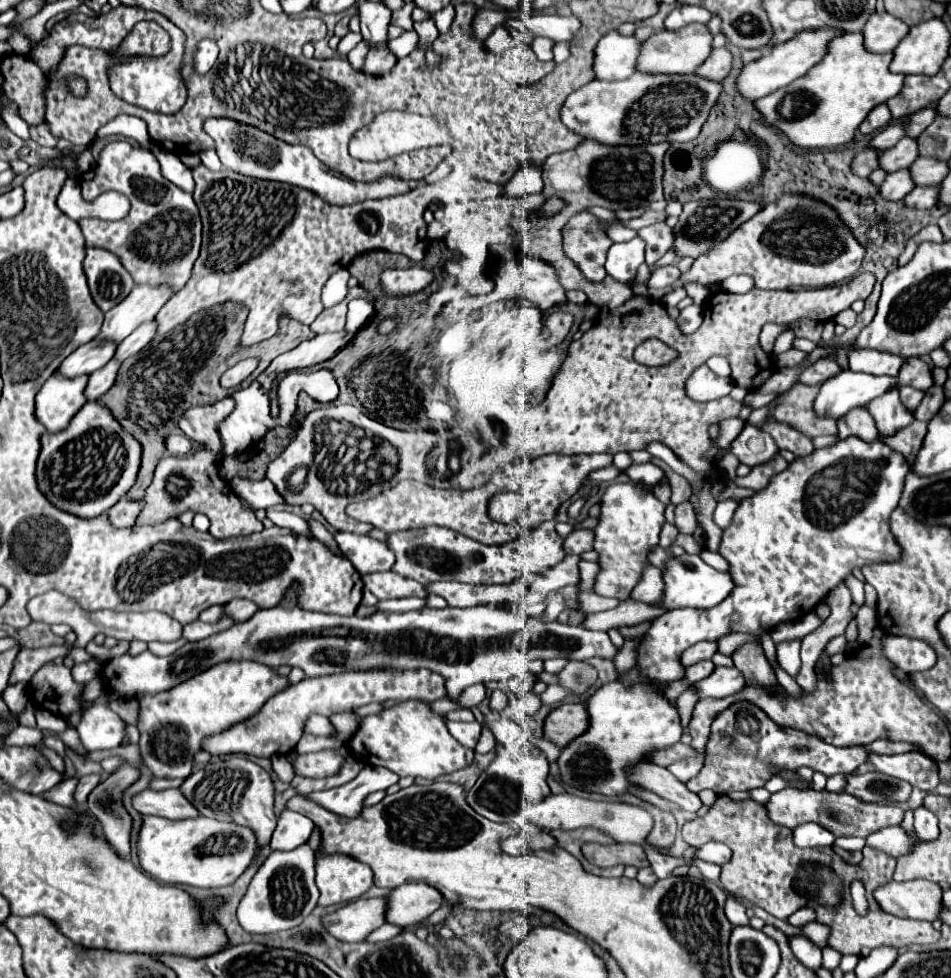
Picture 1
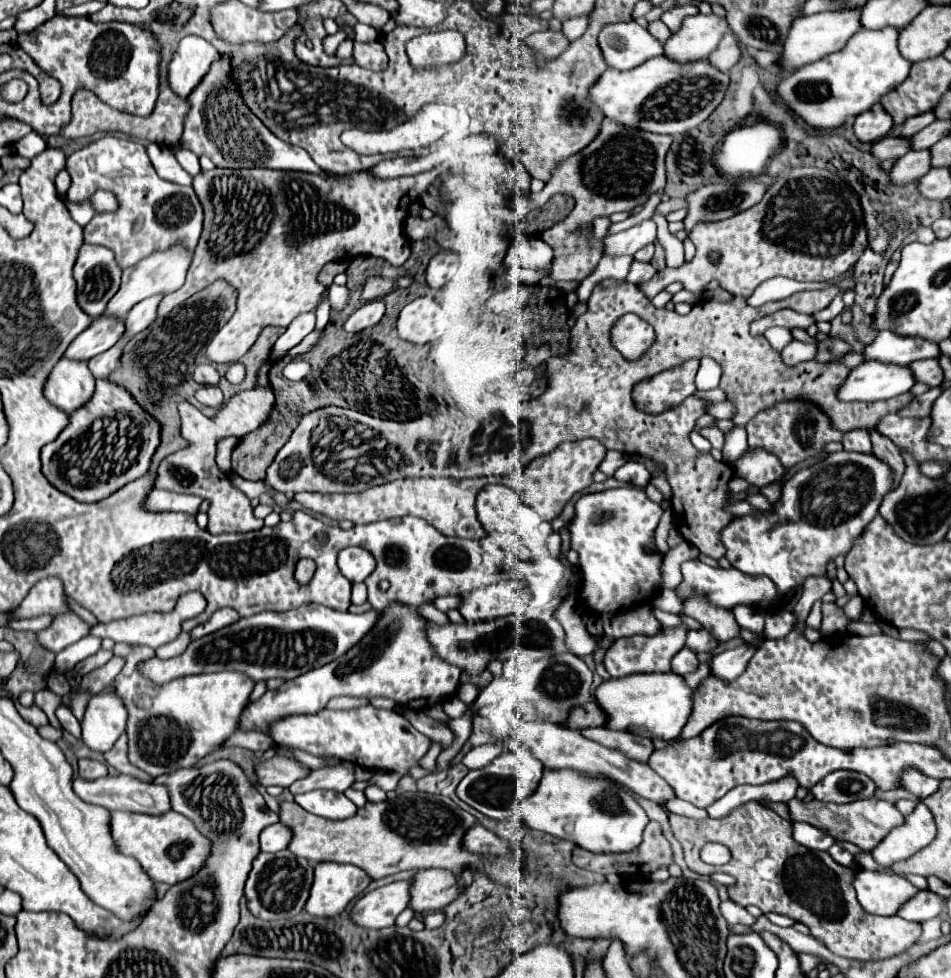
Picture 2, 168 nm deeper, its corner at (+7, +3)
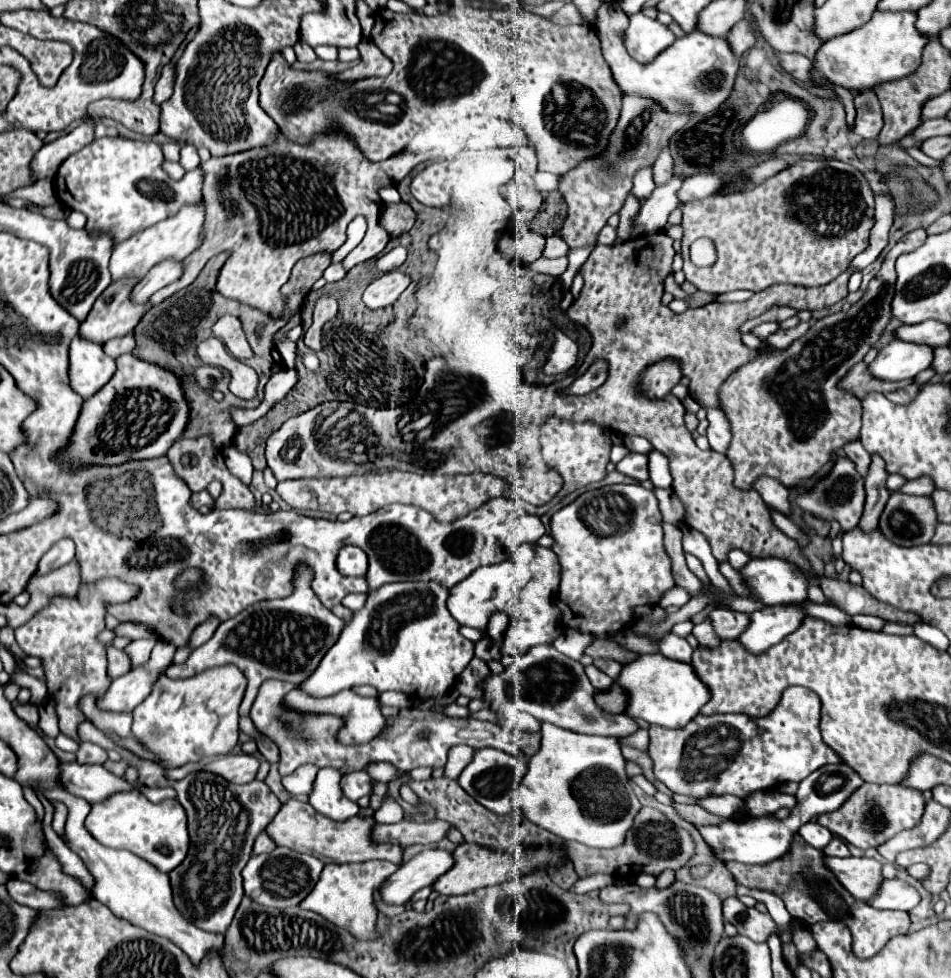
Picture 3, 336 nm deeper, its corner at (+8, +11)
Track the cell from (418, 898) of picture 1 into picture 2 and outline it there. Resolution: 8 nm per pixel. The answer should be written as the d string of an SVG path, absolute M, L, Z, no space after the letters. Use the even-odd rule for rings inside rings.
M424 869L412 877L410 907L416 913L440 911L462 895L458 875L448 869Z

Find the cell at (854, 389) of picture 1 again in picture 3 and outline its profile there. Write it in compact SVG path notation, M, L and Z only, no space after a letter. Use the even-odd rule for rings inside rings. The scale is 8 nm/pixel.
M891 341L869 363L869 373L881 381L905 381L927 369L933 361L933 349L905 341Z

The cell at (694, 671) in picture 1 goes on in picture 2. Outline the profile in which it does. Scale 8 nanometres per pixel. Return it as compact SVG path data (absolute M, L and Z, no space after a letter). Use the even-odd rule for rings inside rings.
M688 647L680 649L674 657L672 657L672 671L678 673L678 675L686 675L690 671L694 671L698 667L698 659L696 659L696 653L690 651Z

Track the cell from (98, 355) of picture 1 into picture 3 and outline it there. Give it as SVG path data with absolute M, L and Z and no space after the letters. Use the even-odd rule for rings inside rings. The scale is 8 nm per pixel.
M135 279L113 281L95 301L89 317L81 323L79 337L103 345L109 339L133 333L139 319L151 307L151 303L147 305L131 303L129 293L135 283L137 283Z

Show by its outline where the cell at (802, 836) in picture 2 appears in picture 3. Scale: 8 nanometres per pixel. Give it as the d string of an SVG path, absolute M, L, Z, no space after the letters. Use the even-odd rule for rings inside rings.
M809 821L807 825L803 825L803 829L799 829L799 833L801 833L801 837L803 837L809 845L813 845L815 849L823 849L823 847L833 839L831 831L825 829L823 825L819 825L817 821Z

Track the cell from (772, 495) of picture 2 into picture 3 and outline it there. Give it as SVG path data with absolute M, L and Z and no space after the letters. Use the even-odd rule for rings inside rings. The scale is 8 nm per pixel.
M769 507L769 513L771 513L771 519L773 519L773 523L775 523L775 527L777 527L779 531L783 531L787 537L795 539L799 545L805 545L805 543L807 543L807 537L799 531L799 527L797 527L789 517L785 517L781 511L777 511L777 509L773 509L773 507Z

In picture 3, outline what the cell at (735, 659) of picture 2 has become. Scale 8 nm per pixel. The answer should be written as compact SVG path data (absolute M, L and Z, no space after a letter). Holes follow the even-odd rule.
M799 605L765 607L749 615L749 625L737 641L747 647L749 653L763 653L793 633L803 617L805 613L799 609Z

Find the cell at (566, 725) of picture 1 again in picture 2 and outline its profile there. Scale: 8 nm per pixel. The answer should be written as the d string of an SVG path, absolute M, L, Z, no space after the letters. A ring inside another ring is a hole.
M590 701L582 707L576 707L570 713L568 725L570 729L582 729L582 727L602 727L606 723L606 713L600 709L596 701Z

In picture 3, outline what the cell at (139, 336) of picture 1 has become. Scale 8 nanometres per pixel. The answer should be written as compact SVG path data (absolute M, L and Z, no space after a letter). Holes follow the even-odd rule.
M161 261L159 265L155 265L131 291L131 301L135 303L147 303L149 297L163 289L165 285L177 281L183 273L183 265L177 261Z

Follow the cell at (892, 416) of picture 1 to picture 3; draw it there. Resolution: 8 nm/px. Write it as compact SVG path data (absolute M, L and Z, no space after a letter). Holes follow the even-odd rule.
M873 455L867 477L865 477L865 491L867 491L867 501L865 501L865 513L859 521L859 527L863 531L873 531L879 523L881 511L891 495L891 491L887 489L887 469L883 465L883 457Z

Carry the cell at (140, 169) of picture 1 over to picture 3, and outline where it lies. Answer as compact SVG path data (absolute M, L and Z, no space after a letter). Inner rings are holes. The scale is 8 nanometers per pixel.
M121 135L101 137L83 151L67 157L57 173L55 187L59 201L87 215L87 231L113 237L113 243L127 241L135 231L143 231L167 217L173 217L183 205L201 203L201 169L187 171L183 179L171 181L161 164L164 155L153 141L131 141ZM123 153L123 167L121 167Z

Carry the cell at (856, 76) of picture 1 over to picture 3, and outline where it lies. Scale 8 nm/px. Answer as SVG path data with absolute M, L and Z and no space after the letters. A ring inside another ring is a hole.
M875 11L869 23L853 29L841 37L823 43L813 59L811 83L829 89L831 85L845 87L851 93L873 89L879 83L895 81L911 75L921 61L921 51L927 37L915 29L915 13L911 11Z

